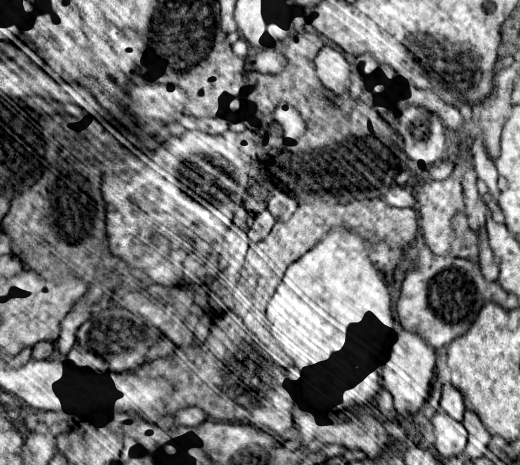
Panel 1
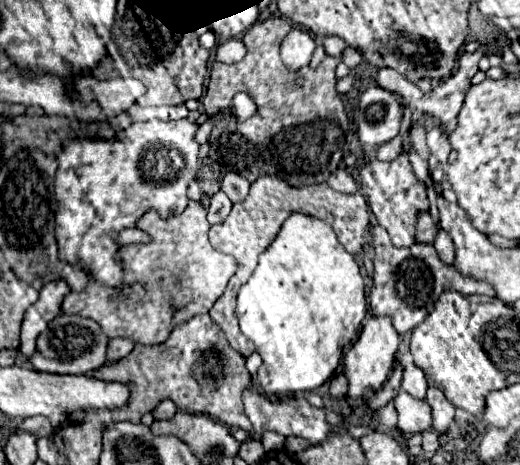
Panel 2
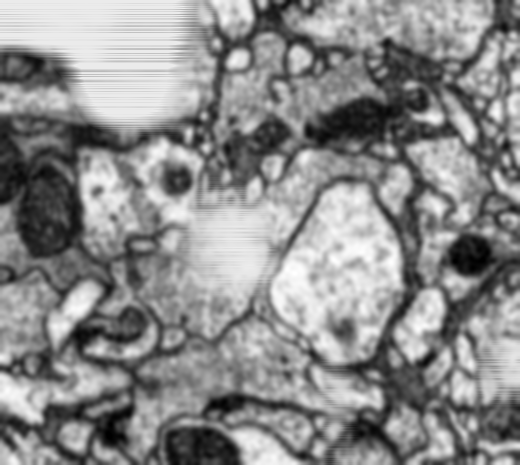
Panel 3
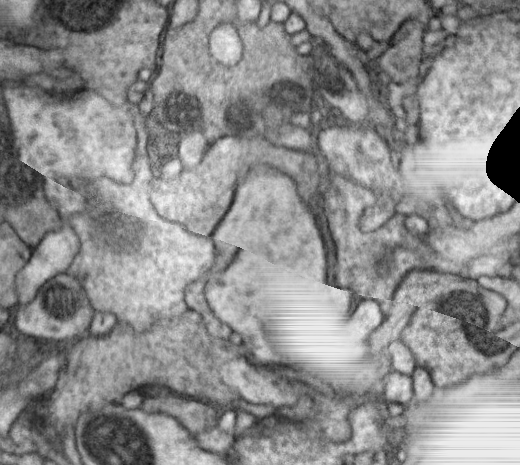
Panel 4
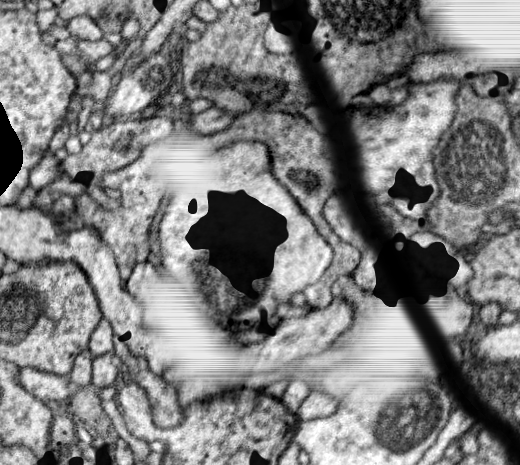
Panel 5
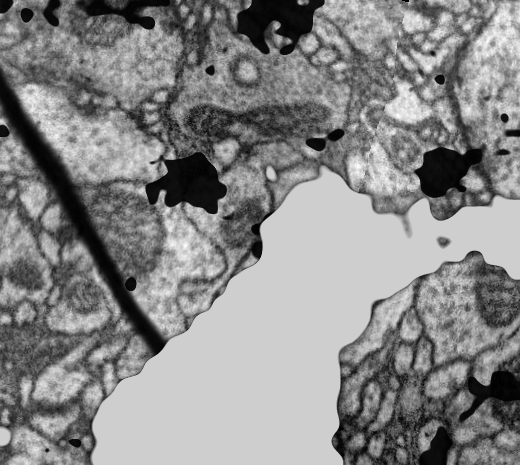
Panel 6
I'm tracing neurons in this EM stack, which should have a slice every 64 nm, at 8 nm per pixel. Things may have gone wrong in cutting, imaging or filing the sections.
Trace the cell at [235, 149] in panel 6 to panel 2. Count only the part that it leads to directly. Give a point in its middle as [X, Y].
[237, 188]

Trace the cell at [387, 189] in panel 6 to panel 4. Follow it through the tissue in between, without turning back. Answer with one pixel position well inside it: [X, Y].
[360, 260]

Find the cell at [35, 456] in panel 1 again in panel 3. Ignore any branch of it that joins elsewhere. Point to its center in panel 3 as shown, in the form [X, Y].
[74, 436]

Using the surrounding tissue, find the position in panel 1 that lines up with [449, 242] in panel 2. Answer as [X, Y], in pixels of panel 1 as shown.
[495, 258]

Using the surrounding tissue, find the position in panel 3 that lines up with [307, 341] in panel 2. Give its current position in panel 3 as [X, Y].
[345, 319]

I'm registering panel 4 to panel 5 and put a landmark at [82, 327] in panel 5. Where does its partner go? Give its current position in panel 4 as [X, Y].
[423, 344]

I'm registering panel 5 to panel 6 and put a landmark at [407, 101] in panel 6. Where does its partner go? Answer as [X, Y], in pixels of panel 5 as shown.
[121, 98]

